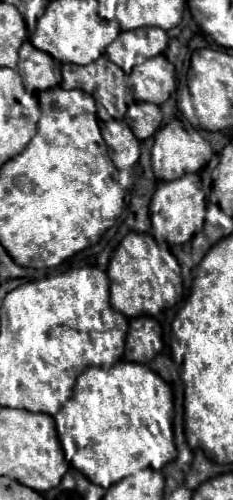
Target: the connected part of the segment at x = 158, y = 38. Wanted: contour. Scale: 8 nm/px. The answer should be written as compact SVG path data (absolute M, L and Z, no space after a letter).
M133 29L121 31L107 47L107 57L115 61L127 75L131 69L167 49L167 33L163 29Z

